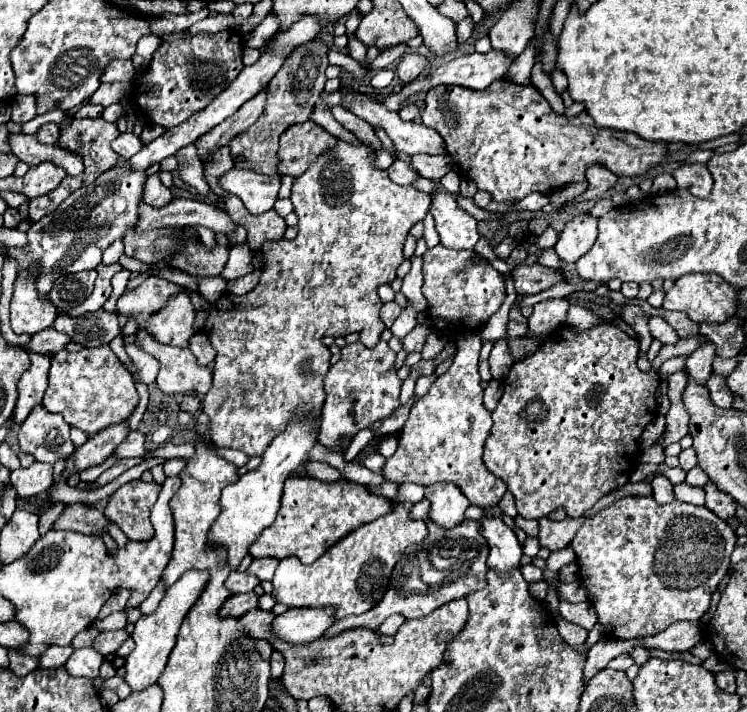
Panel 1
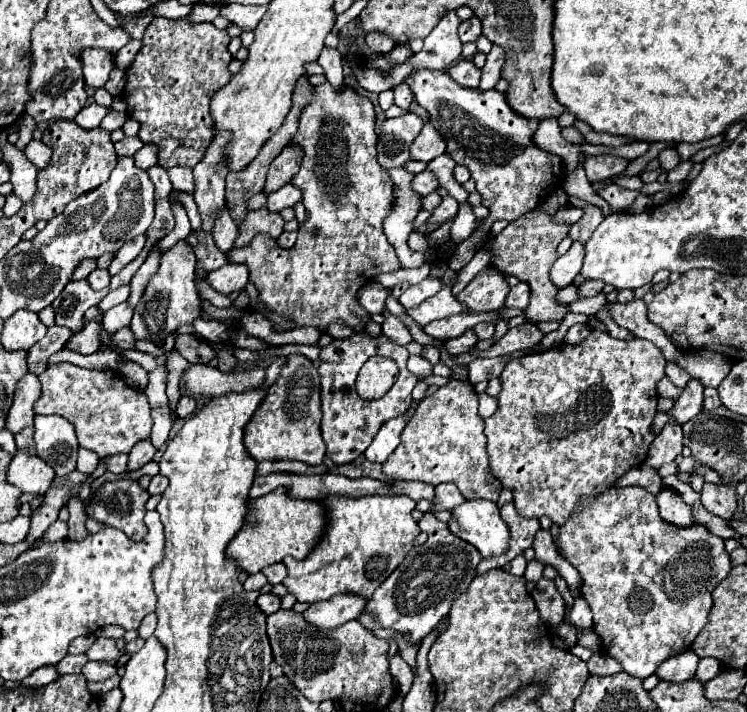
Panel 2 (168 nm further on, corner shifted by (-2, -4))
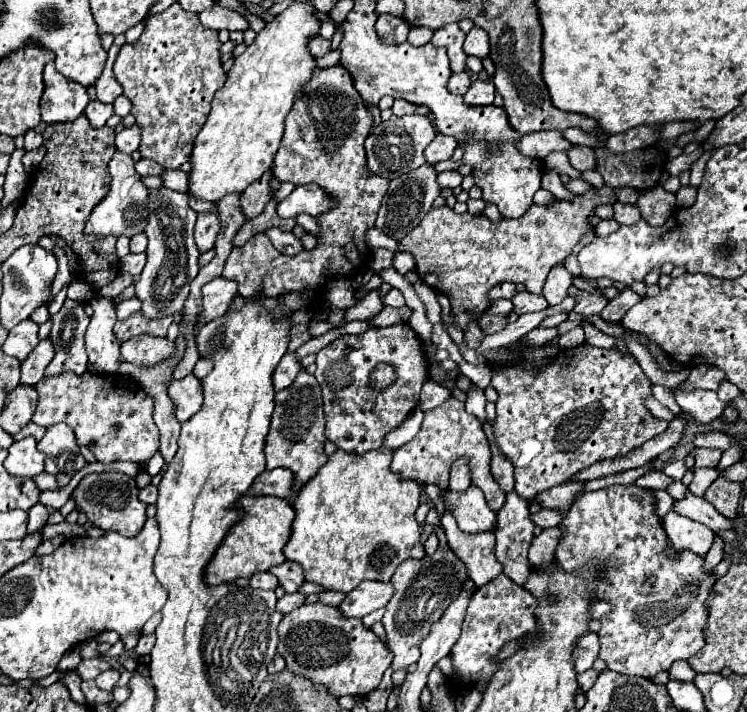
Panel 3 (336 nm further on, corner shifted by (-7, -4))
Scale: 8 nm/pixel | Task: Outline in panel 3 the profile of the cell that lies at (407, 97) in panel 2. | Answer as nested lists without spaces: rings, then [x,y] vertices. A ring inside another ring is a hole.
[[[395,99],[395,105],[391,107],[391,111],[397,117],[405,117],[405,115],[413,115],[413,113],[417,113],[417,115],[429,115],[429,109],[427,107],[419,107],[419,105],[407,103],[403,99]]]

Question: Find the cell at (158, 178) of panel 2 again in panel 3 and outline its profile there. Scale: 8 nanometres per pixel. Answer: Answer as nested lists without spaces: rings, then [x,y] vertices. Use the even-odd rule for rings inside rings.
[[[139,159],[135,163],[135,171],[139,175],[159,175],[163,173],[163,167],[159,167],[155,161],[147,161],[147,159]]]

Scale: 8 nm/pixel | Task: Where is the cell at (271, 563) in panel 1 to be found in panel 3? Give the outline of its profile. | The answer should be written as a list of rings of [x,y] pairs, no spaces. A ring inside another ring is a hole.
[[[285,561],[281,565],[275,565],[271,573],[277,575],[285,593],[295,593],[303,585],[303,567],[295,565],[295,561]]]

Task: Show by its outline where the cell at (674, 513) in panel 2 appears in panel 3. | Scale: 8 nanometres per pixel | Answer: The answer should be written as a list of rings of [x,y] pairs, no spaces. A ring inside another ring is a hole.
[[[673,509],[667,513],[663,525],[665,525],[665,531],[667,531],[669,539],[675,543],[675,549],[679,553],[691,551],[699,557],[705,557],[713,545],[715,533],[711,529],[707,529],[705,525],[699,525],[697,521],[677,515]]]

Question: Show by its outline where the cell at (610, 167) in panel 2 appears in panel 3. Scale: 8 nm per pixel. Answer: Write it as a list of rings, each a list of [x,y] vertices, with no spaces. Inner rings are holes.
[[[571,145],[571,149],[567,151],[569,163],[573,169],[577,171],[587,171],[587,169],[595,169],[595,153],[591,147],[585,145]]]

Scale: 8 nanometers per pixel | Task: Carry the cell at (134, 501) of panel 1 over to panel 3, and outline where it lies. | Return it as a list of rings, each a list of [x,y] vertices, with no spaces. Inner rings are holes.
[[[107,471],[107,473],[93,473],[93,475],[85,475],[79,485],[75,487],[75,491],[71,493],[73,501],[75,501],[75,509],[79,513],[85,513],[89,523],[95,527],[101,527],[103,531],[117,531],[119,535],[125,537],[135,537],[143,525],[145,525],[145,509],[147,505],[141,503],[137,499],[137,485],[135,479],[123,475],[123,473],[115,473],[115,471]]]

